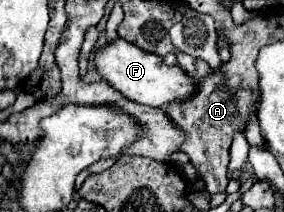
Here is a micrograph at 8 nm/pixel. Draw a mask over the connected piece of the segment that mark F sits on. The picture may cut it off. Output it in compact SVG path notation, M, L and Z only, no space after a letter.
M117 39L109 45L105 45L95 55L95 65L99 75L111 83L119 93L123 93L127 99L137 101L147 107L167 107L169 103L179 103L191 97L191 93L197 93L197 81L191 79L179 65L165 65L159 55L147 53L137 49L137 45L131 45L129 41Z

